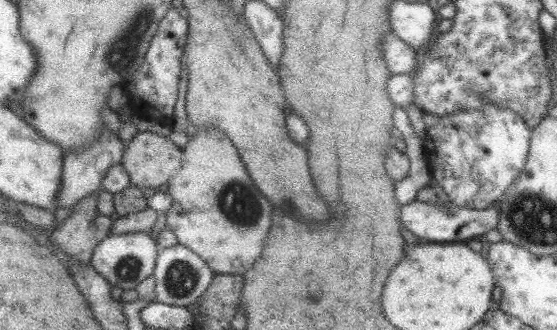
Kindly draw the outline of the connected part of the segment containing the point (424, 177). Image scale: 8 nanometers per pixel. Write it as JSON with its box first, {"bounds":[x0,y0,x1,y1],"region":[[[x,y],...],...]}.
{"bounds":[392,106,432,204],"region":[[[394,106],[393,109],[392,126],[402,134],[406,146],[404,153],[408,156],[410,164],[408,173],[401,180],[395,181],[395,198],[399,204],[409,204],[416,200],[418,190],[429,185],[432,176],[422,138],[413,133],[405,110],[400,106]]]}

